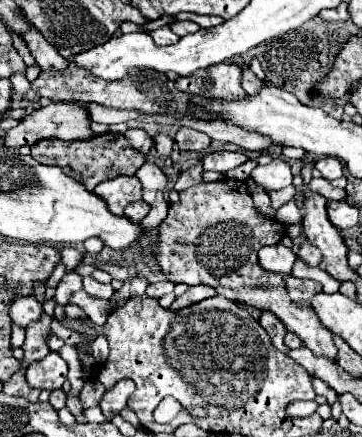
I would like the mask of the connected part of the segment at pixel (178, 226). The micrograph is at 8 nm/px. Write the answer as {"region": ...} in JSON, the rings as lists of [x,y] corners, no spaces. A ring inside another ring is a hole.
{"region":[[[221,179],[215,183],[203,183],[191,189],[185,189],[181,193],[179,203],[171,203],[169,205],[169,215],[167,219],[159,225],[159,235],[157,235],[157,243],[153,245],[157,261],[161,271],[165,273],[165,277],[173,283],[187,283],[187,285],[211,285],[221,297],[227,297],[231,301],[239,301],[251,307],[257,307],[259,311],[271,311],[275,313],[283,325],[293,331],[295,335],[301,337],[301,341],[305,343],[305,347],[309,347],[313,351],[313,355],[317,357],[327,357],[331,361],[337,361],[337,347],[333,343],[333,333],[323,327],[323,323],[319,321],[319,317],[315,315],[315,311],[311,309],[309,303],[293,303],[287,295],[285,283],[281,275],[271,275],[267,271],[263,271],[257,263],[257,251],[263,245],[269,243],[279,243],[283,237],[287,235],[287,229],[283,223],[279,223],[277,219],[269,219],[263,217],[255,207],[253,207],[253,199],[249,195],[249,189],[243,181],[233,181],[233,179]]]}

